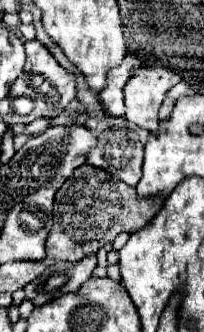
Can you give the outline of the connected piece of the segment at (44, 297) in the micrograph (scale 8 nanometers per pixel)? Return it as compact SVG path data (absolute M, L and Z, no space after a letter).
M89 255L81 261L57 261L53 267L45 269L35 281L31 281L25 291L35 305L45 305L55 297L75 293L97 267L97 255Z

